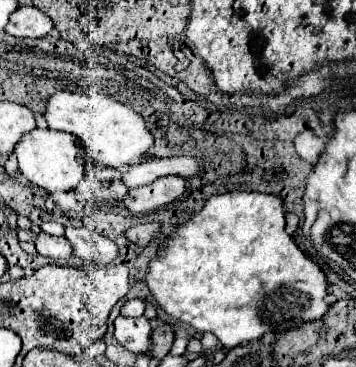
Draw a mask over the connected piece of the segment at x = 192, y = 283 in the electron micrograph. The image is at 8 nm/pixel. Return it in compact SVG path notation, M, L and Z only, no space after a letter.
M226 192L226 194L216 194L210 196L204 204L204 208L200 212L196 212L190 220L186 220L184 224L180 224L168 238L162 240L162 244L158 246L158 254L154 260L150 260L148 264L148 274L142 278L144 284L148 286L148 290L152 292L152 296L156 298L158 306L172 318L182 320L190 326L194 326L200 334L204 332L212 332L224 348L234 348L242 342L250 342L256 338L262 338L266 332L272 330L288 330L296 324L304 324L310 320L318 320L328 312L328 304L324 302L326 294L328 294L328 282L324 272L320 270L320 266L316 262L312 262L296 244L294 240L286 234L284 230L284 210L282 210L282 198L274 196L274 194L262 194L262 192Z

